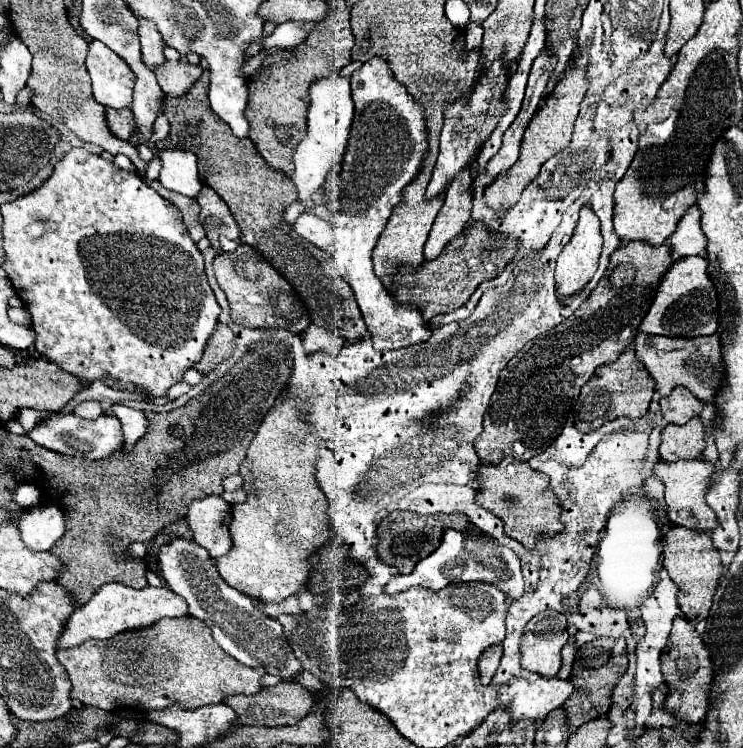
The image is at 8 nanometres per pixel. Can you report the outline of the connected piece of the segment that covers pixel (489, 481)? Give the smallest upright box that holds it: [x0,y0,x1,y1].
[476,459,564,549]

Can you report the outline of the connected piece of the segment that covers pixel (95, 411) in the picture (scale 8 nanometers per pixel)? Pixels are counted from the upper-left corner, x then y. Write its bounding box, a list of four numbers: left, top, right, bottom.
[74,401,102,419]

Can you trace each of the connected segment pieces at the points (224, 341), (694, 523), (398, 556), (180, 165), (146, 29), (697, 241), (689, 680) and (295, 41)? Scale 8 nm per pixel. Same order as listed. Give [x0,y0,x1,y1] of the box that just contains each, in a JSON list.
[[194,323,234,373],[656,459,718,531],[376,511,468,575],[158,149,202,197],[138,19,166,71],[668,207,708,257],[662,617,714,723],[262,21,308,49]]

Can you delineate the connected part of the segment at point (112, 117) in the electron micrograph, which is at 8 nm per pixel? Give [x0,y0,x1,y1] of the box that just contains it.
[106,109,136,139]

